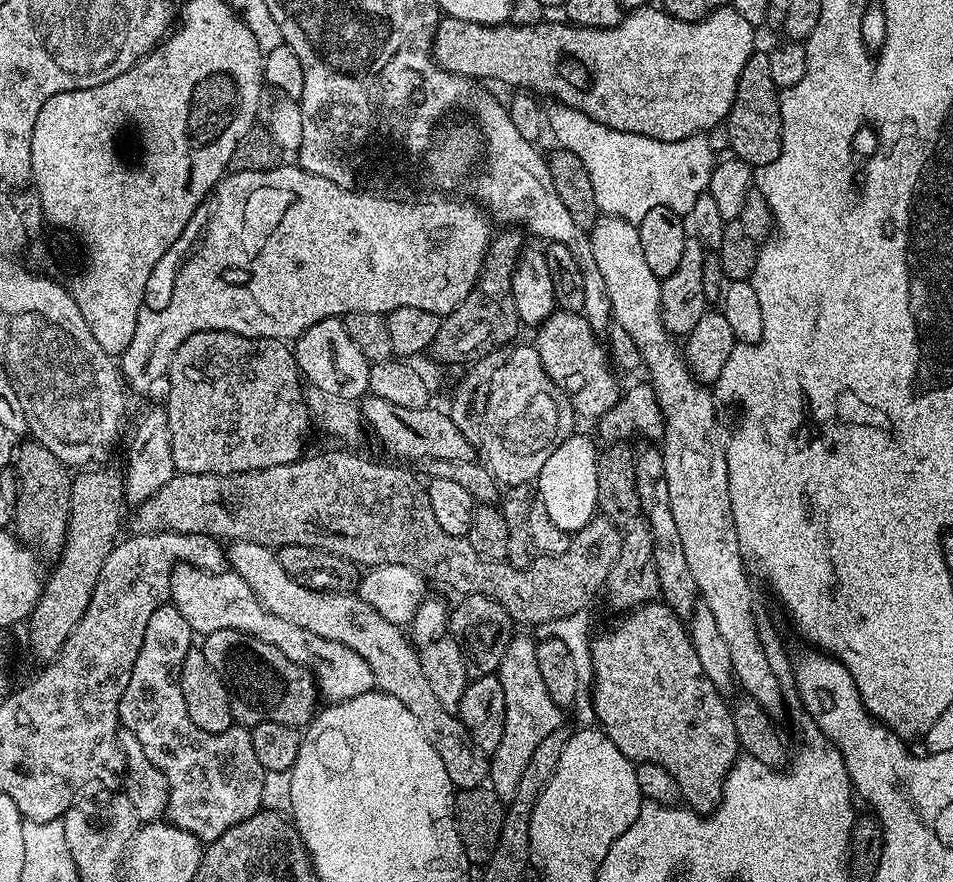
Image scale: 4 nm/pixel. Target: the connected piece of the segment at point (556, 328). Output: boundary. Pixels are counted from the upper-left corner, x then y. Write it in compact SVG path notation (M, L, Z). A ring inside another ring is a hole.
M554 310L535 332L534 347L538 350L538 358L542 358L542 366L556 387L571 399L577 417L584 419L585 416L586 419L595 421L619 402L622 387L620 388L612 373L614 364L610 359L610 352L584 315Z

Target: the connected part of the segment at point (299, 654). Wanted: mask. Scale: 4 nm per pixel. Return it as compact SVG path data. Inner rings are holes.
M177 564L172 570L170 602L180 611L182 618L190 622L193 633L238 630L278 646L278 650L282 650L290 662L298 662L312 673L319 695L323 699L325 696L325 701L358 698L363 692L371 692L376 688L374 674L370 666L366 666L366 658L362 658L362 654L350 646L342 646L342 642L322 638L322 634L310 634L310 630L302 630L302 626L294 626L294 622L286 622L286 618L278 618L278 614L270 614L254 590L250 590L248 583L234 571L207 572L190 564Z

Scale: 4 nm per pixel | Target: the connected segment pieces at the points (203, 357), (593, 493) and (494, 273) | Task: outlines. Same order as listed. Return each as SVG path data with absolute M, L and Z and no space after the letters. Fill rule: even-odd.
M199 332L182 342L180 348L174 350L174 358L168 364L166 385L168 384L168 425L170 426L170 450L174 454L174 466L177 473L186 474L242 474L254 470L266 470L270 466L289 464L305 455L304 439L308 436L310 417L304 404L302 377L296 364L296 353L283 340L267 340L254 338L245 333L233 332Z
M573 434L556 445L554 454L546 458L546 466L542 466L534 484L538 489L538 500L546 506L546 514L557 523L560 530L575 534L597 515L598 509L598 466L596 458L598 448L592 445L588 436Z
M515 226L505 227L493 235L484 255L484 269L480 271L476 285L472 287L470 294L466 294L466 298L462 298L457 308L451 309L441 319L430 356L444 364L468 366L472 361L490 354L490 350L513 343L511 340L515 338L516 331L521 331L522 328L518 310L514 306L514 266L525 247L525 233Z

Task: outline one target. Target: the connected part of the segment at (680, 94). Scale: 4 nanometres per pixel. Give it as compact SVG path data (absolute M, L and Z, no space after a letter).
M645 6L631 9L618 26L609 28L577 28L567 22L548 23L491 25L441 15L433 36L431 56L447 72L481 81L492 79L501 80L504 84L517 84L517 89L541 97L553 96L551 99L555 103L570 106L594 118L594 122L602 122L602 126L674 142L711 133L711 128L719 124L721 127L727 121L742 66L746 66L758 48L757 29L731 6L712 8L708 16L698 22L682 22L666 14L663 7Z

